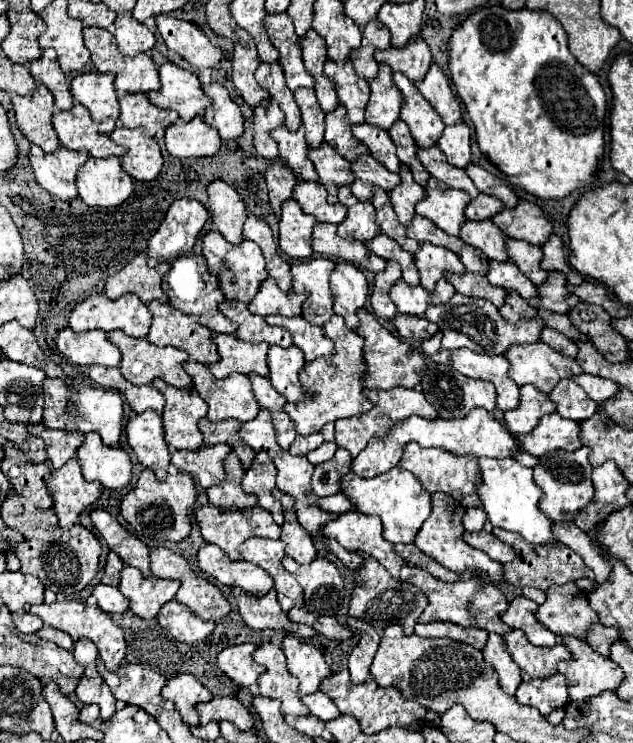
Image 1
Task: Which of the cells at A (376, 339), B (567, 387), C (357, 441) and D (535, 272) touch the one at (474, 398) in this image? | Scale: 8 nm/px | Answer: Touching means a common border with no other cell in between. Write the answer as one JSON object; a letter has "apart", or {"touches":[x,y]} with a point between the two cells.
{"A":{"touches":[421,378]},"B":"apart","C":{"touches":[428,401]},"D":"apart"}

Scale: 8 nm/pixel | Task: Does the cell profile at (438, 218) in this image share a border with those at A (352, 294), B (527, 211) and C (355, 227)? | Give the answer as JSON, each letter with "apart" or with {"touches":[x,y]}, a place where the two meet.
{"A":"apart","B":"apart","C":"apart"}

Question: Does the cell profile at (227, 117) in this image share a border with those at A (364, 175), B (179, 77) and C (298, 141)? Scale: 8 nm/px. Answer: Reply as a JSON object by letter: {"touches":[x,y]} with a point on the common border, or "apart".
{"A":"apart","B":{"touches":[208,98]},"C":"apart"}

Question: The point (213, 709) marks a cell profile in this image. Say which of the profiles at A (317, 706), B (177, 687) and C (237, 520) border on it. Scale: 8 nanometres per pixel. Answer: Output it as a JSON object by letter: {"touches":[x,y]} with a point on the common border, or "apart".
{"A":"apart","B":{"touches":[196,711]},"C":"apart"}

